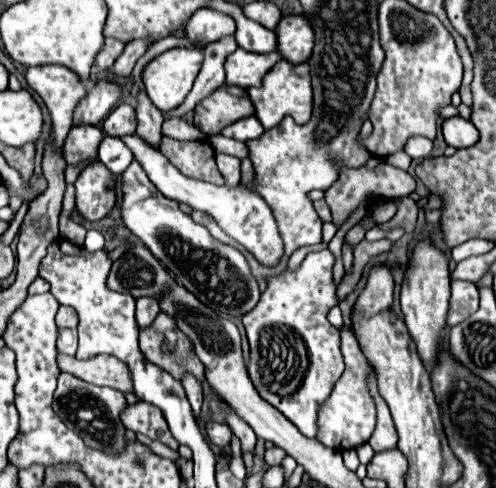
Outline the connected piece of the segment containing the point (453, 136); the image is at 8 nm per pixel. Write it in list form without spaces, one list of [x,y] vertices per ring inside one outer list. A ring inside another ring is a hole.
[[[461,116],[447,118],[443,122],[443,136],[445,136],[445,142],[453,148],[469,148],[479,140],[477,128]]]

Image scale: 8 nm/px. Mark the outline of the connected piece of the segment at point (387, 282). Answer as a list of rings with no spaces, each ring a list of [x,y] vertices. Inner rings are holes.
[[[389,264],[373,266],[367,276],[367,284],[365,284],[361,296],[357,298],[355,308],[359,308],[359,312],[365,312],[367,316],[371,316],[385,308],[391,308],[391,304],[393,304],[391,266]]]

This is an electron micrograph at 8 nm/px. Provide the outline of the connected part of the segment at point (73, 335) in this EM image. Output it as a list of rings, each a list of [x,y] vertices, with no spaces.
[[[59,328],[57,332],[57,352],[73,356],[77,352],[77,330]]]

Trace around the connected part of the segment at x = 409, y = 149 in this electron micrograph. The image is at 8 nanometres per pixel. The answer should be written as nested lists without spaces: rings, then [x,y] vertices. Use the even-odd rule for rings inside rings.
[[[411,136],[411,138],[407,140],[407,144],[405,144],[403,150],[405,150],[413,160],[423,160],[423,158],[429,156],[431,148],[433,148],[433,142],[431,142],[429,138],[423,138],[423,136]]]

